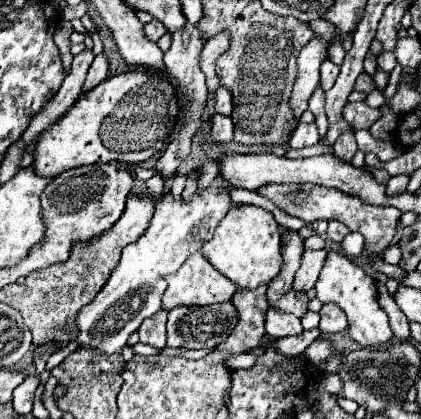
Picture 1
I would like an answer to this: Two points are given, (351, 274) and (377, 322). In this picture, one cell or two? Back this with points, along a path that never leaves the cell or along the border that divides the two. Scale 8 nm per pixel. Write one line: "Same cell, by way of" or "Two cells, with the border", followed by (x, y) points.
Same cell, by way of (362, 288)

